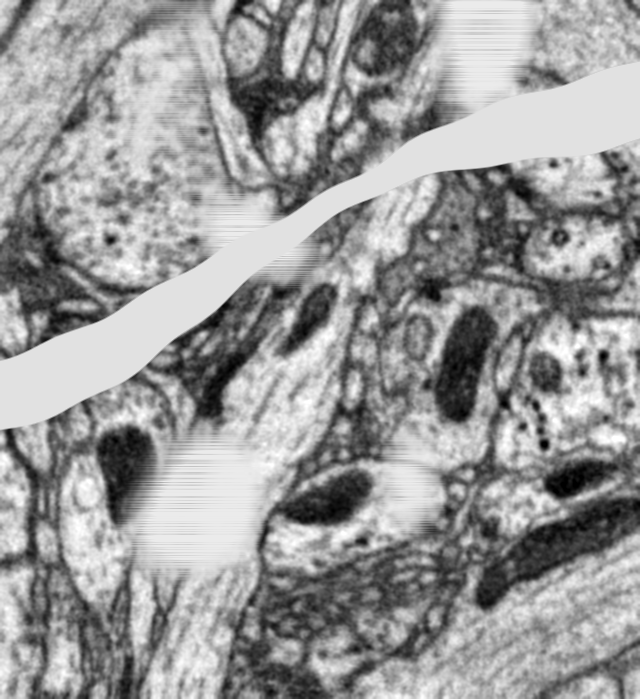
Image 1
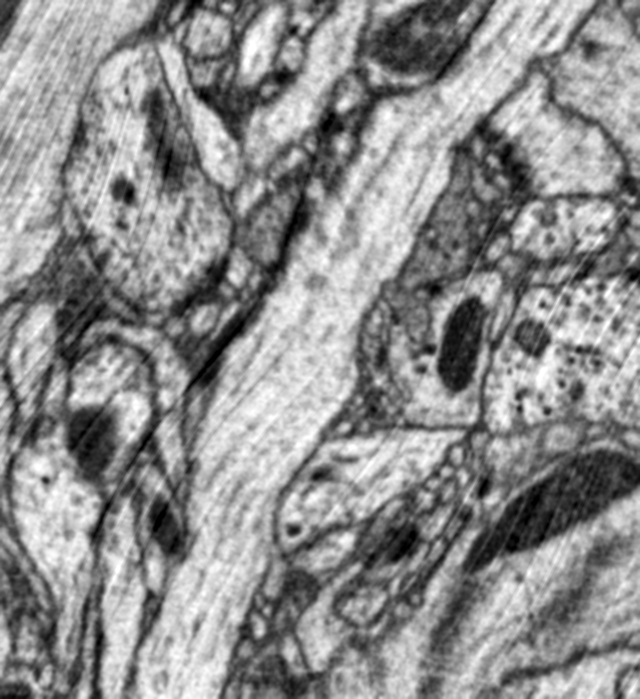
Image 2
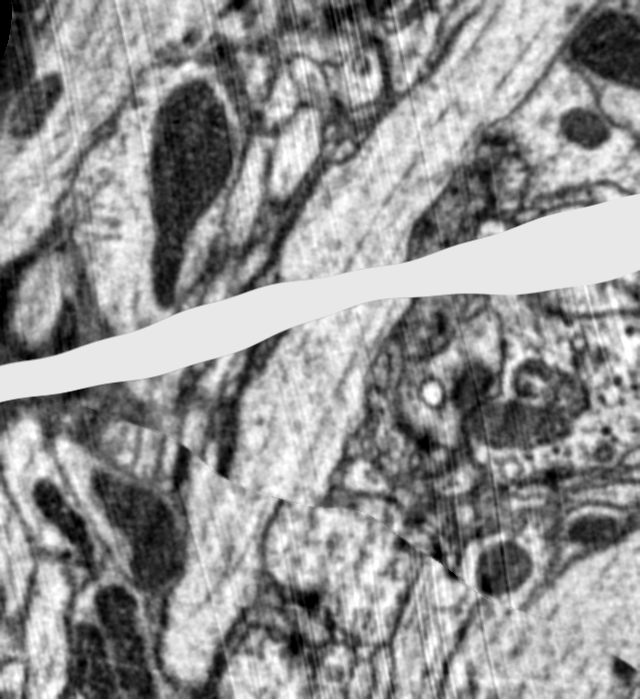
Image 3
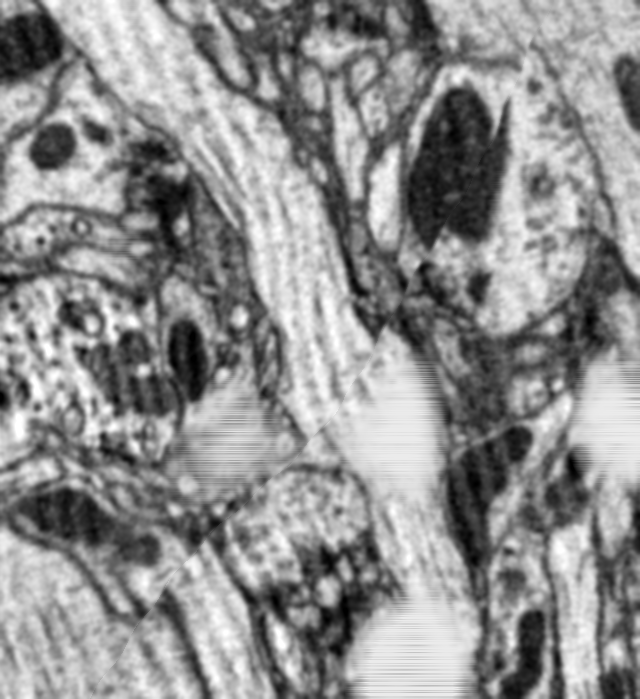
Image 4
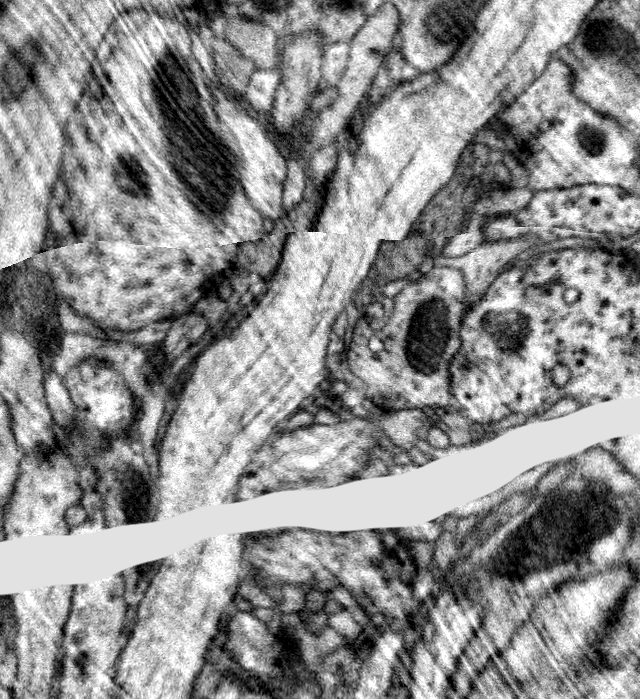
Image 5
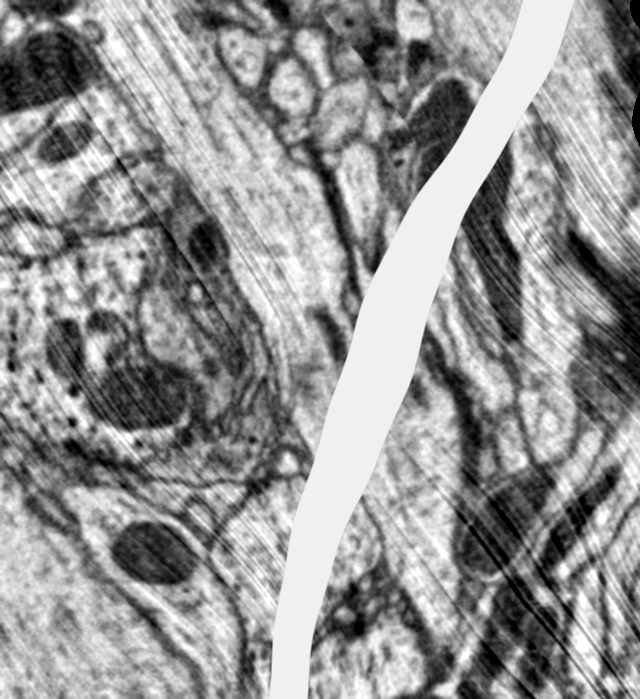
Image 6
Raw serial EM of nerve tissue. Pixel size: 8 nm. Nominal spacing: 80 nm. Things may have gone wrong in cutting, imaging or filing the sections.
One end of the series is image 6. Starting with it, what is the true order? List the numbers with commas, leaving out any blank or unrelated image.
6, 3, 4, 5, 2, 1

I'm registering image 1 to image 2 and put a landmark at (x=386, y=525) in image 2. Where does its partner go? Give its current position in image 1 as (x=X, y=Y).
(x=399, y=561)

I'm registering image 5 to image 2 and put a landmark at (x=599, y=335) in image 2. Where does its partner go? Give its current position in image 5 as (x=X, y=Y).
(x=583, y=320)

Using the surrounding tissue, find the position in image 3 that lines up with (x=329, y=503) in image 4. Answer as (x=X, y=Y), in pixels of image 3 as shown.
(x=299, y=545)

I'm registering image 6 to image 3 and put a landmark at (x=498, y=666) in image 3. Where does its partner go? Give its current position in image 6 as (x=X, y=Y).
(x=113, y=666)

